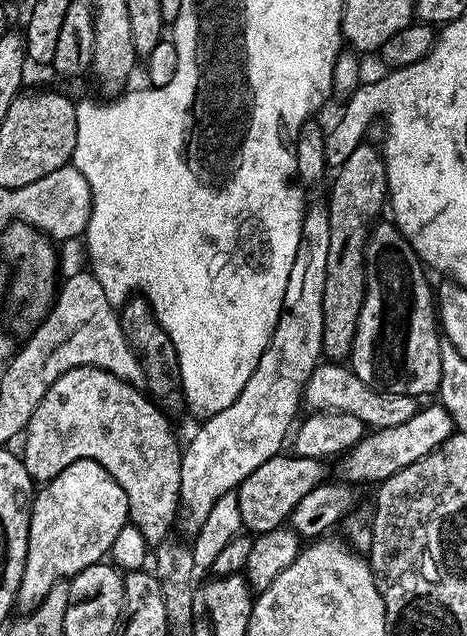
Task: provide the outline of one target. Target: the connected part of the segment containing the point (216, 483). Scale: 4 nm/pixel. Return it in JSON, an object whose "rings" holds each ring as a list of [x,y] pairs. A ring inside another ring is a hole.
{"rings":[[[309,203],[304,209],[304,221],[302,222],[302,234],[298,242],[298,254],[294,254],[294,266],[290,266],[290,282],[286,282],[286,294],[282,298],[282,310],[278,322],[274,326],[274,334],[270,338],[270,342],[266,346],[266,350],[262,354],[262,358],[258,358],[258,366],[254,366],[254,370],[250,374],[250,378],[243,381],[242,387],[236,393],[236,401],[230,406],[226,406],[221,412],[213,412],[207,417],[208,420],[196,433],[192,436],[192,441],[189,444],[183,445],[178,461],[178,491],[180,493],[180,510],[178,513],[178,528],[185,532],[188,538],[193,538],[202,530],[202,524],[209,517],[210,510],[214,507],[214,502],[218,498],[226,495],[228,492],[235,492],[240,487],[240,483],[250,474],[254,474],[254,470],[258,470],[258,466],[262,466],[262,462],[270,462],[270,458],[281,455],[284,444],[284,439],[289,439],[290,433],[293,431],[294,425],[297,423],[296,411],[302,408],[302,395],[305,385],[308,384],[308,379],[316,365],[321,363],[324,347],[322,346],[322,330],[324,323],[322,322],[322,290],[326,282],[326,258],[330,258],[330,218],[328,217],[327,207],[323,203]]]}

